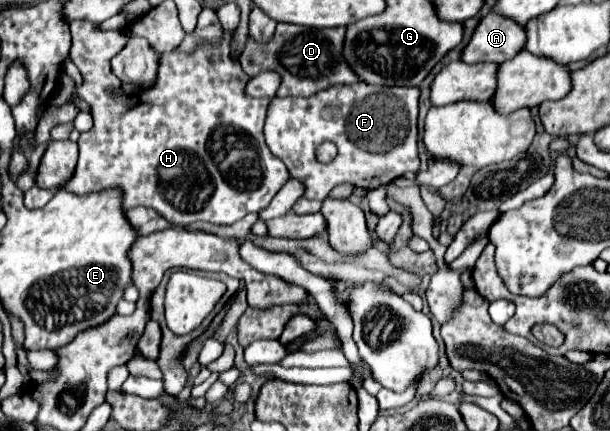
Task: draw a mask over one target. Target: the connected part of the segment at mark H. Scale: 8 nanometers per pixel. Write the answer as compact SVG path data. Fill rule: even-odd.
M77 22L77 24L69 24L69 27L72 36L71 56L69 58L73 60L73 64L83 74L83 86L77 88L75 94L91 104L91 114L93 114L95 124L93 124L93 128L89 132L83 132L81 138L79 138L79 162L75 166L73 176L65 184L55 188L55 192L57 190L65 190L65 192L71 192L71 194L77 194L77 196L85 196L85 194L93 194L93 192L119 190L121 192L121 206L125 210L135 208L135 206L153 208L161 216L165 216L173 226L189 226L189 224L199 222L199 220L201 222L211 222L211 224L235 224L237 220L241 220L249 212L261 212L261 210L265 210L269 206L269 202L275 198L275 194L281 190L281 186L289 180L289 170L285 168L285 164L277 156L273 156L269 152L269 148L265 144L263 122L265 122L265 112L267 112L269 100L257 100L257 98L245 96L245 82L249 80L249 76L241 70L241 64L231 60L231 56L229 56L229 52L231 52L231 48L229 48L231 32L224 30L223 40L219 44L201 42L197 46L197 52L193 52L193 54L171 52L171 54L161 56L161 72L159 72L159 78L157 78L157 84L153 86L153 90L147 90L145 94L141 94L137 106L127 106L121 100L107 100L107 92L105 92L107 88L117 88L119 86L119 80L111 74L109 60L125 46L125 36L121 36L117 30L113 30L113 32L97 30L97 24L81 24L81 22ZM201 188L205 188L205 202L197 200L197 194L199 194Z

